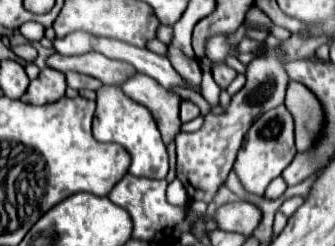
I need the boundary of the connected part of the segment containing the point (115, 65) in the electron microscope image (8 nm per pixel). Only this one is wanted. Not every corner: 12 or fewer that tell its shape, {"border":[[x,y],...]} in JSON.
{"border":[[98,52],[52,54],[48,66],[102,84],[124,84],[136,68]]}

